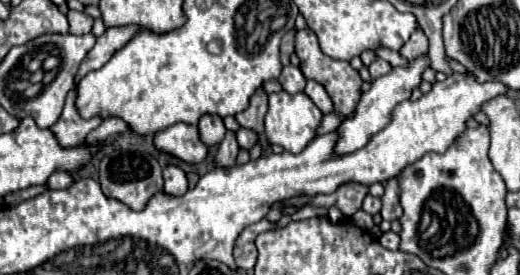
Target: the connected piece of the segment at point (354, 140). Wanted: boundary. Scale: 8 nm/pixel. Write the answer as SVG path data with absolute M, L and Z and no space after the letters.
M423 54L423 56L415 58L415 60L411 60L407 66L397 66L397 68L393 68L387 76L375 78L375 80L371 82L369 92L365 92L365 94L361 96L361 100L359 100L359 104L357 104L357 108L355 108L355 116L353 116L351 120L345 120L345 122L337 128L339 140L337 140L335 152L337 152L337 154L355 152L355 150L363 148L375 132L379 132L381 128L385 128L385 126L389 124L389 120L391 120L393 108L395 108L401 100L407 100L409 94L421 84L421 76L423 76L423 72L429 68L429 64L431 64L431 62L429 62L429 54Z

